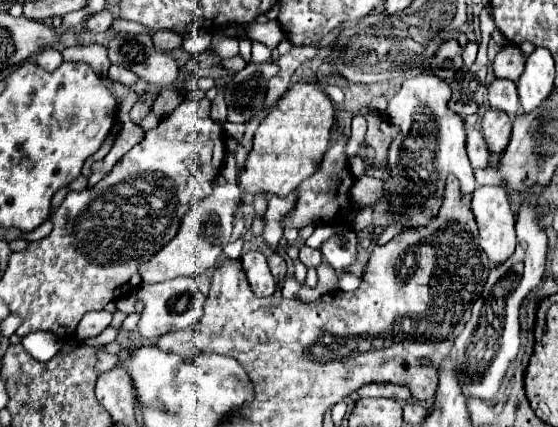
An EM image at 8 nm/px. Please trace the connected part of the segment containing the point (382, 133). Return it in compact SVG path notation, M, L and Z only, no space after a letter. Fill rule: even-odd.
M367 115L367 135L365 135L365 147L375 149L375 159L379 165L385 165L387 147L393 141L393 135L397 135L397 127L389 125L389 119L385 115Z

